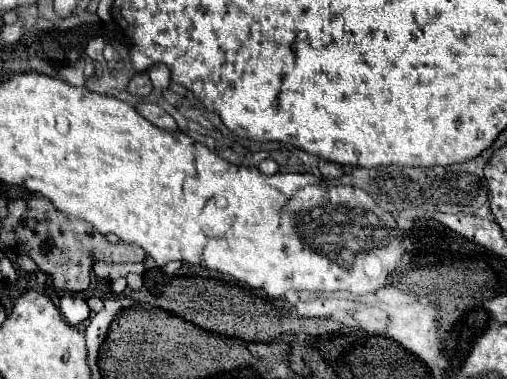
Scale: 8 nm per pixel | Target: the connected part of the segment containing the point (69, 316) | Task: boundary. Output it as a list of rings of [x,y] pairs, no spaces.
[[[62,294],[58,308],[70,326],[76,326],[90,316],[90,308],[88,308],[86,300],[80,296],[74,296],[74,294]]]

